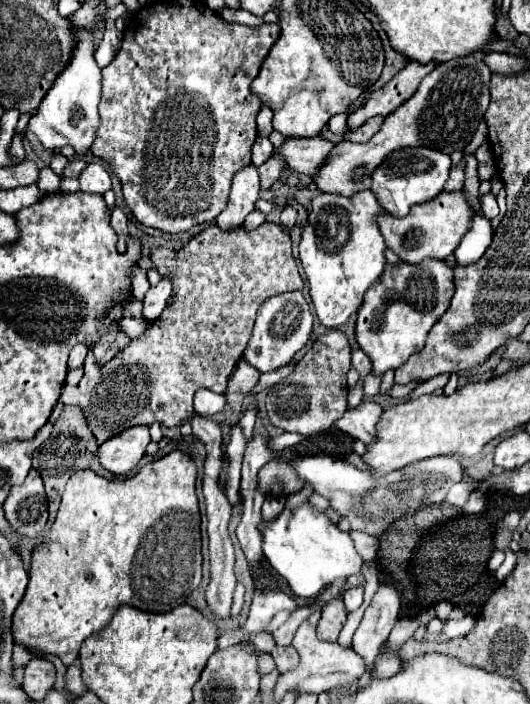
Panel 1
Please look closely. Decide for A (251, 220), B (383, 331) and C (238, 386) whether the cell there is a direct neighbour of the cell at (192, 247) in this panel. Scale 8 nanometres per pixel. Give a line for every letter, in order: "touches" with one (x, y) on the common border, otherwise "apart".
A: touches (253, 229)
B: apart
C: touches (231, 374)

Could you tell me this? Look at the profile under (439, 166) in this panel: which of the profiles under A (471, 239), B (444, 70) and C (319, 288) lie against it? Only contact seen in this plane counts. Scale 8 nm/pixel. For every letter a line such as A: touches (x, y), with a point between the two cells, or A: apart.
A: apart
B: touches (403, 148)
C: touches (378, 200)

